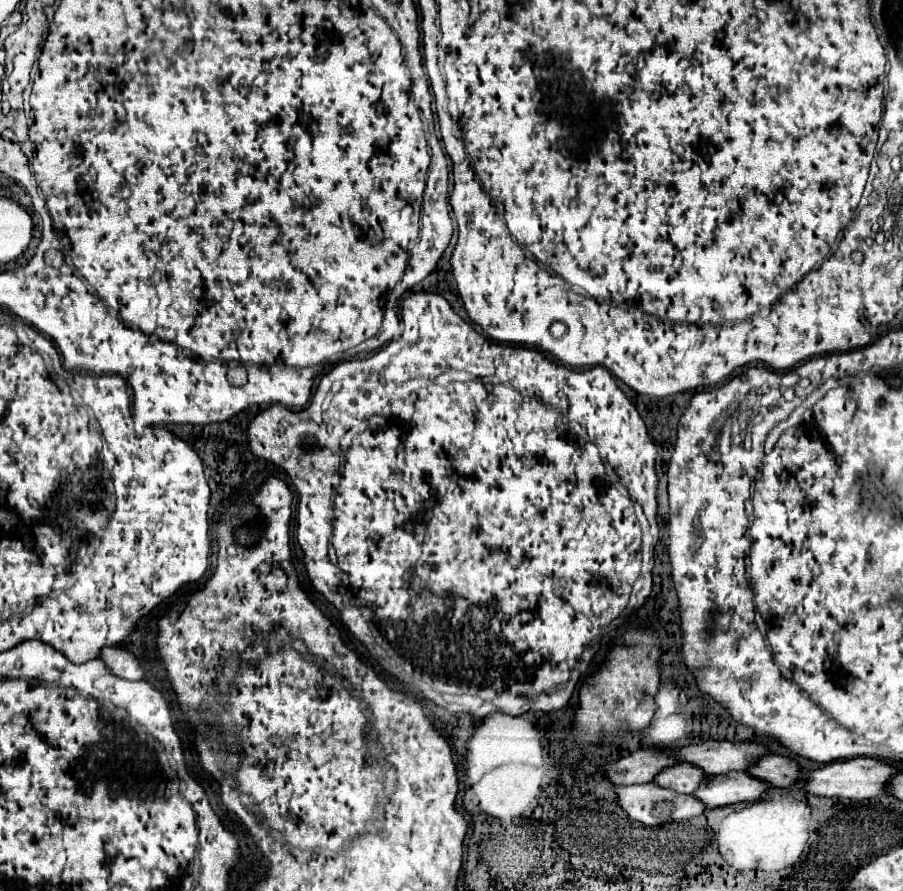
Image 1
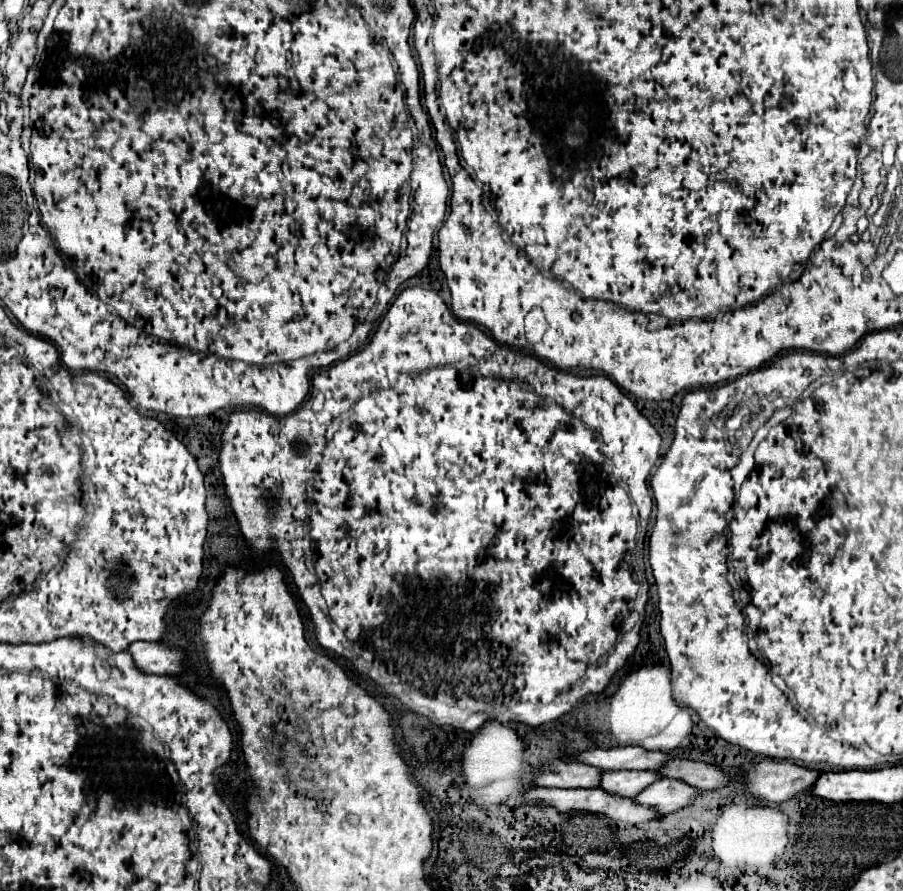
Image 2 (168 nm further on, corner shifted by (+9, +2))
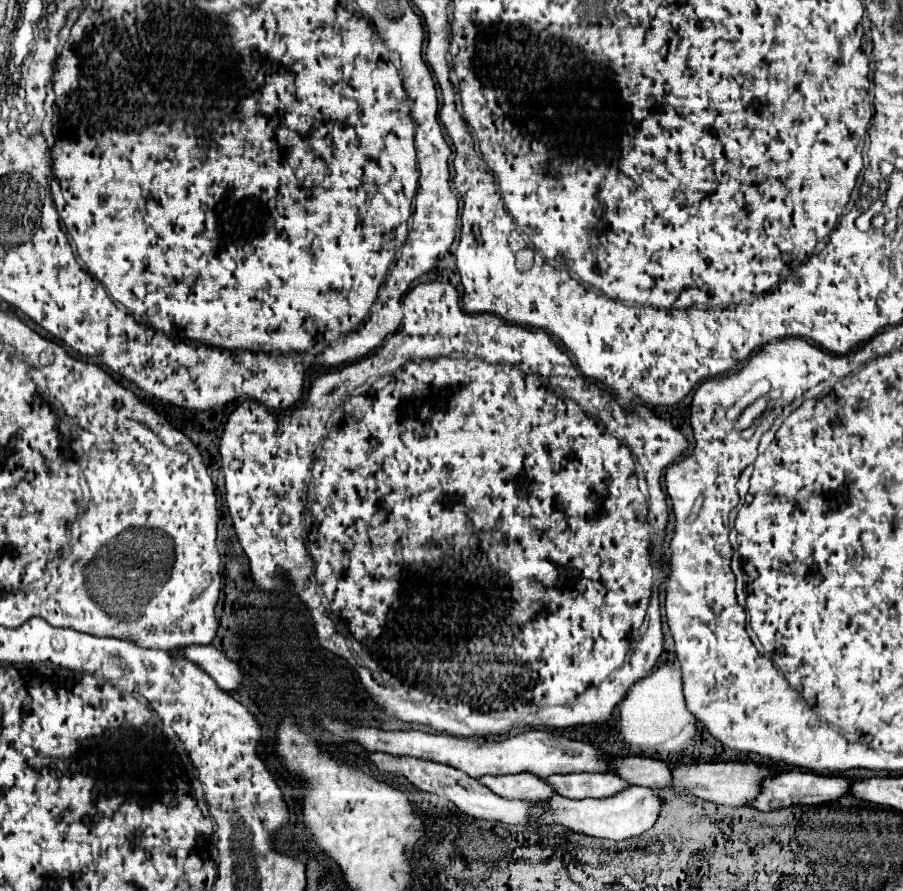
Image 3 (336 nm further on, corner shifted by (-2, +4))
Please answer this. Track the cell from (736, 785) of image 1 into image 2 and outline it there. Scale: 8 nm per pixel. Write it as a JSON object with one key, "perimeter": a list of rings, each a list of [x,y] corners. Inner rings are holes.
{"perimeter":[[[664,778],[662,782],[648,786],[648,790],[642,790],[642,794],[636,796],[636,802],[642,802],[642,806],[654,806],[662,814],[670,814],[686,808],[698,796],[700,790],[696,786],[690,786],[688,782],[678,778]]]}

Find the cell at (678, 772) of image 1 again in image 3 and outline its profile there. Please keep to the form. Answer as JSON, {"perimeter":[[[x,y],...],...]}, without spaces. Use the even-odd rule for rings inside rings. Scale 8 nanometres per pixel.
{"perimeter":[[[553,774],[543,780],[559,796],[573,800],[607,798],[629,786],[615,774]]]}

